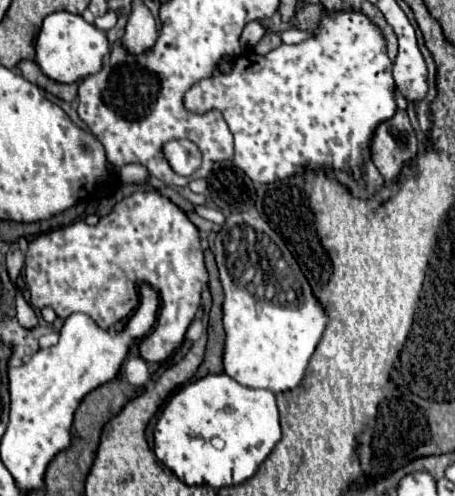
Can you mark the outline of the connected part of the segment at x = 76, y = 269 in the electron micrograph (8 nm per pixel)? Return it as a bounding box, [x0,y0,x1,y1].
[25,191,209,363]

